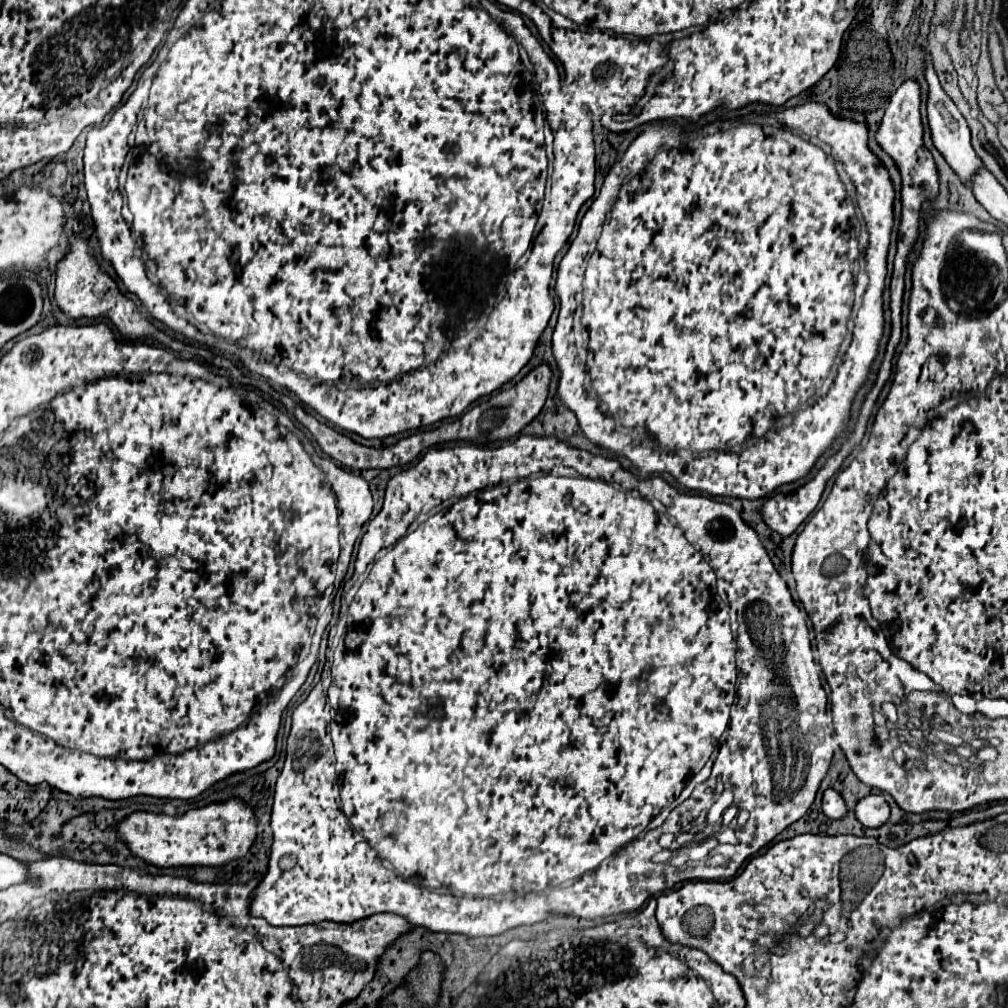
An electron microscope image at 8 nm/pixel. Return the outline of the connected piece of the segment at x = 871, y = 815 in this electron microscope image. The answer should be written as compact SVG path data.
M872 794L862 798L856 804L856 818L862 822L866 828L878 828L888 822L890 818L890 806L880 794Z

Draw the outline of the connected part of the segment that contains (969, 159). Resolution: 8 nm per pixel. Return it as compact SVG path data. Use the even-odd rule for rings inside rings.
M928 58L928 68L926 68L926 80L928 80L928 86L930 86L930 94L928 94L928 124L930 124L930 130L932 130L934 146L942 152L946 162L952 166L952 170L960 176L960 180L964 184L974 182L976 170L984 168L984 164L982 164L982 160L978 158L978 154L974 152L974 148L970 144L970 128L968 128L966 120L962 118L960 110L950 100L950 96L942 90L940 82L938 82L938 76L936 76L934 68L932 68L930 58Z

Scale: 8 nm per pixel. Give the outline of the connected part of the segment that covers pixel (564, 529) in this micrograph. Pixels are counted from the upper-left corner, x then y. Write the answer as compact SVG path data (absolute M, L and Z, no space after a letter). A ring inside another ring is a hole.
M520 436L514 442L504 444L500 448L480 448L480 446L472 446L472 444L454 446L454 448L430 448L430 452L426 452L416 466L412 466L412 468L396 474L394 478L390 478L388 488L386 488L386 494L384 494L384 506L378 512L378 516L368 522L368 530L362 536L360 550L358 550L358 556L356 556L358 560L355 562L354 575L343 585L343 590L344 588L349 589L357 581L359 576L366 572L368 564L372 564L372 570L368 572L366 580L362 582L362 586L360 586L360 590L358 590L358 594L354 598L354 602L350 604L348 630L346 630L342 642L338 644L338 648L334 650L332 686L328 690L328 702L326 702L324 689L321 682L319 682L314 686L314 690L310 692L310 696L292 714L292 730L290 730L290 736L288 736L286 762L284 762L284 768L282 768L282 772L278 776L276 794L274 794L274 808L272 808L274 842L272 842L270 866L268 866L268 874L262 878L262 882L254 890L254 896L250 898L250 914L258 916L258 918L264 918L272 926L302 926L302 924L316 924L316 922L322 922L322 920L354 922L354 920L368 918L368 916L378 914L378 912L392 912L394 910L394 914L408 918L414 926L424 926L424 928L434 930L434 932L458 932L458 934L466 934L466 936L494 936L494 934L502 934L502 932L506 932L510 928L516 928L516 926L522 926L522 924L540 922L540 920L544 920L548 916L574 916L574 918L584 918L584 920L596 920L596 918L606 918L606 916L616 916L616 914L630 914L630 912L636 912L638 908L642 908L642 904L650 896L668 890L668 884L666 884L666 878L664 878L664 864L652 862L652 856L662 850L658 846L660 830L657 828L664 823L662 813L660 814L660 812L664 808L668 808L668 806L672 810L684 802L690 797L694 788L701 782L704 782L709 776L712 780L718 780L720 778L722 784L724 784L724 788L732 790L734 804L740 810L748 810L750 812L750 820L746 822L746 826L740 828L740 832L736 832L736 840L738 840L736 844L732 844L732 846L716 846L710 852L710 856L706 856L702 862L696 862L696 868L692 868L692 866L686 864L686 880L720 880L720 878L732 878L736 874L736 870L742 866L744 860L748 860L750 856L758 854L784 828L788 828L790 824L794 824L796 820L800 820L808 812L808 808L812 806L812 802L816 798L816 792L820 788L820 782L822 782L822 778L826 776L826 772L830 768L834 746L832 746L832 734L830 734L832 728L830 728L828 716L826 716L826 692L824 692L822 684L820 684L820 678L818 678L818 672L816 672L816 664L814 664L814 658L810 654L812 652L810 650L810 636L808 636L810 632L808 632L808 626L804 624L804 618L802 618L800 608L796 606L796 602L790 596L790 590L788 590L786 582L776 572L776 568L774 568L770 556L766 554L762 542L758 540L758 534L754 532L754 528L748 526L742 520L742 516L732 506L728 506L724 502L714 502L710 498L684 494L684 492L676 490L674 486L670 486L668 482L664 482L660 478L660 474L654 474L646 479L638 479L634 474L630 474L628 470L624 470L618 462L618 460L612 460L612 458L590 454L586 450L572 448L572 446L556 440L554 436L550 436L550 438ZM416 518L426 518L426 520L420 522L420 524L414 524ZM384 548L388 548L388 552L382 558L376 560L376 554L380 550L384 550ZM770 684L774 684L774 688L790 688L790 692L794 694L796 712L798 712L796 714L796 724L798 724L798 732L802 734L802 754L798 754L798 758L796 756L788 758L788 754L784 754L782 760L774 762L774 766L770 766L770 762L768 762L766 748L764 748L764 742L762 742L762 728L760 728L760 704L764 702L764 698L770 696ZM330 708L332 708L332 738L328 736ZM644 830L648 831L646 832L646 836L644 838L636 838L636 832L644 832ZM382 860L388 860L396 868L398 874L394 874L394 870L388 870ZM282 862L284 864L294 864L294 866L290 870L284 870L284 868L280 868ZM408 878L426 878L426 886L422 886L422 882L414 882L414 880L408 880ZM550 886L558 886L558 888L546 890Z

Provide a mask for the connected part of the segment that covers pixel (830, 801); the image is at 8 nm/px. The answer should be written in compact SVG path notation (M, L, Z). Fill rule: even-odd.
M826 790L824 798L822 798L822 810L830 820L840 820L846 816L848 808L844 798L836 792L836 790Z

